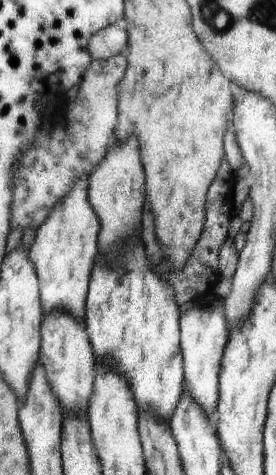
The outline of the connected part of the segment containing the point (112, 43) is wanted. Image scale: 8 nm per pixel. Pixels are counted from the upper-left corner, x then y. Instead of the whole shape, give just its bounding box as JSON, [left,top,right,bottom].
[91,24,128,60]

